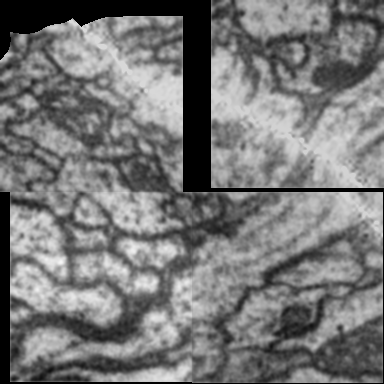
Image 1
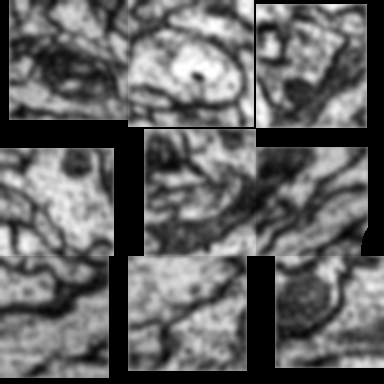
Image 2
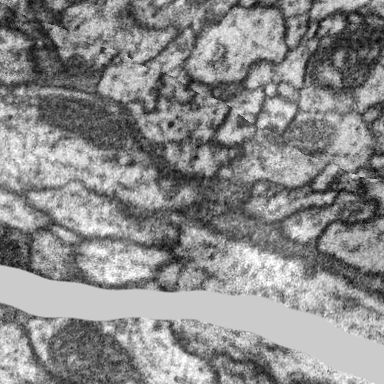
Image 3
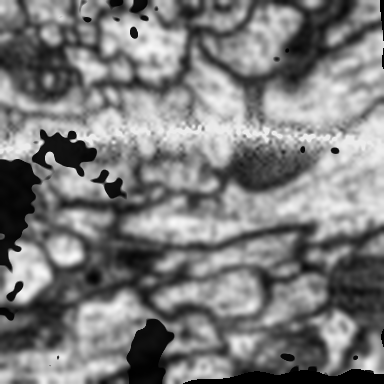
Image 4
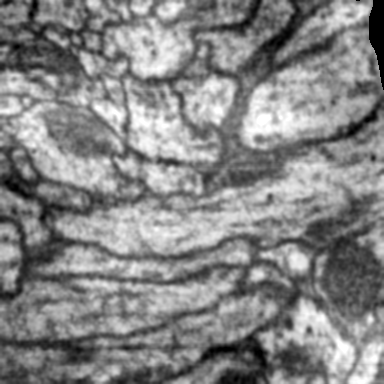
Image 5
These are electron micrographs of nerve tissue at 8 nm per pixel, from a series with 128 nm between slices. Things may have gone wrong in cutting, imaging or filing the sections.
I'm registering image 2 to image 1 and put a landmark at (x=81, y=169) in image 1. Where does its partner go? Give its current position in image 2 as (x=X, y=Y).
(x=63, y=168)

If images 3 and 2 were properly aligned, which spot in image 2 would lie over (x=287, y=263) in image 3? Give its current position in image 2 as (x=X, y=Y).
(x=70, y=293)

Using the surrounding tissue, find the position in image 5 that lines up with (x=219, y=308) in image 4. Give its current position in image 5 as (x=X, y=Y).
(x=224, y=303)

